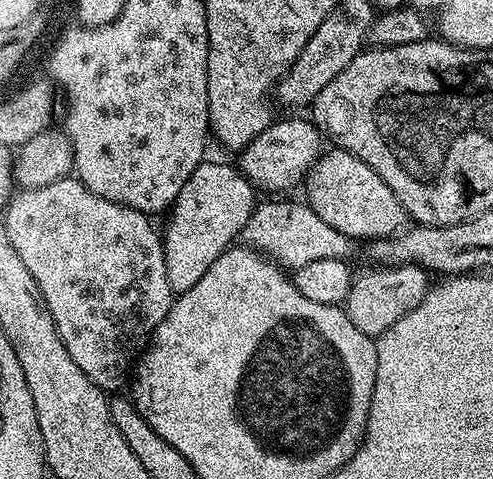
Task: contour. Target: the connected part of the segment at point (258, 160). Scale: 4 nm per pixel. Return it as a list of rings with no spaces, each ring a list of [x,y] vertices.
[[[275,120],[241,150],[239,157],[242,158],[236,161],[237,168],[255,190],[267,189],[270,195],[281,194],[278,193],[281,189],[290,189],[297,181],[299,184],[318,162],[324,149],[323,138],[319,130],[309,120],[306,121]]]

